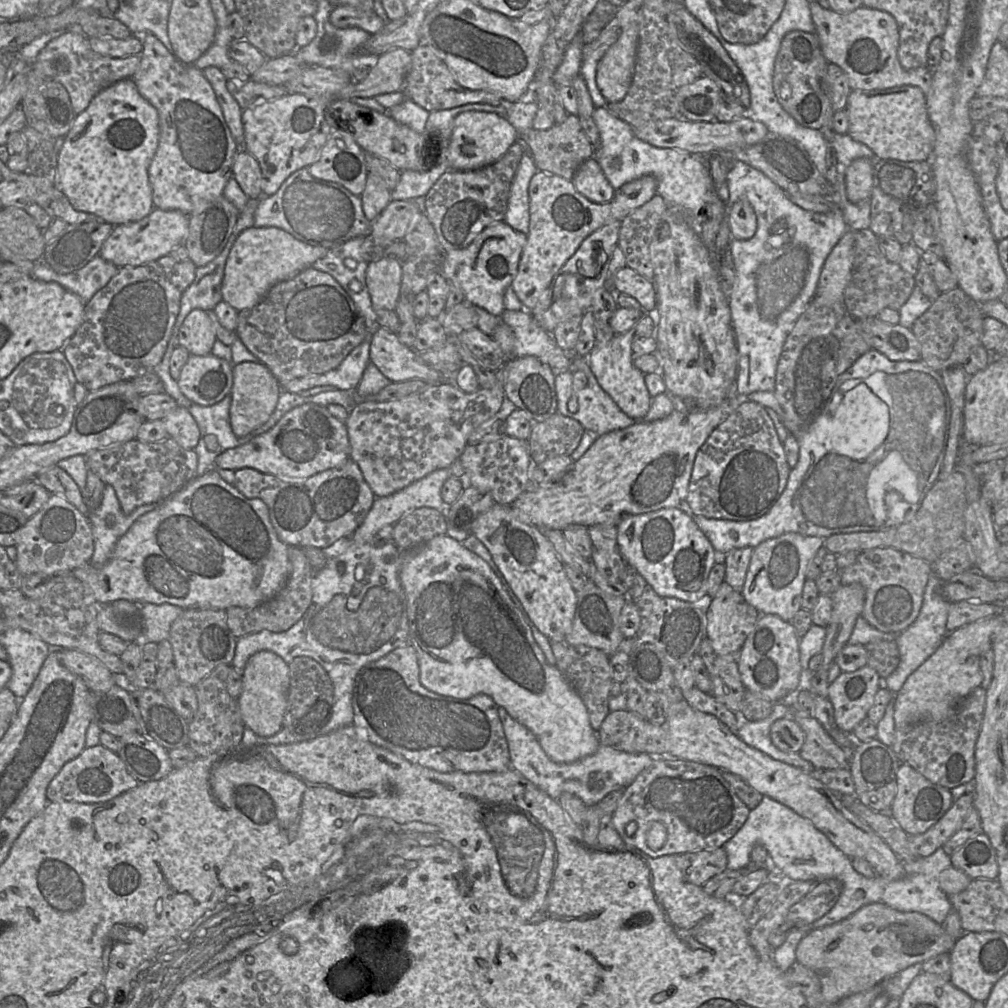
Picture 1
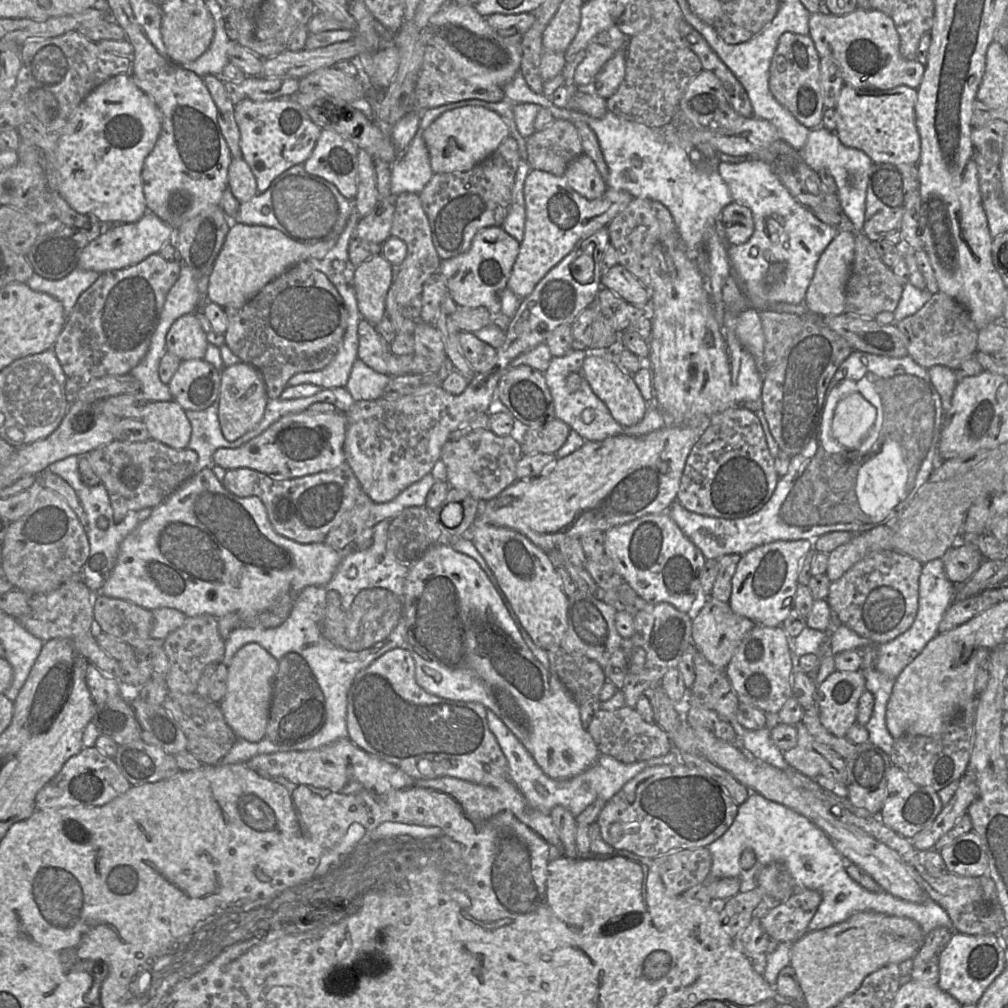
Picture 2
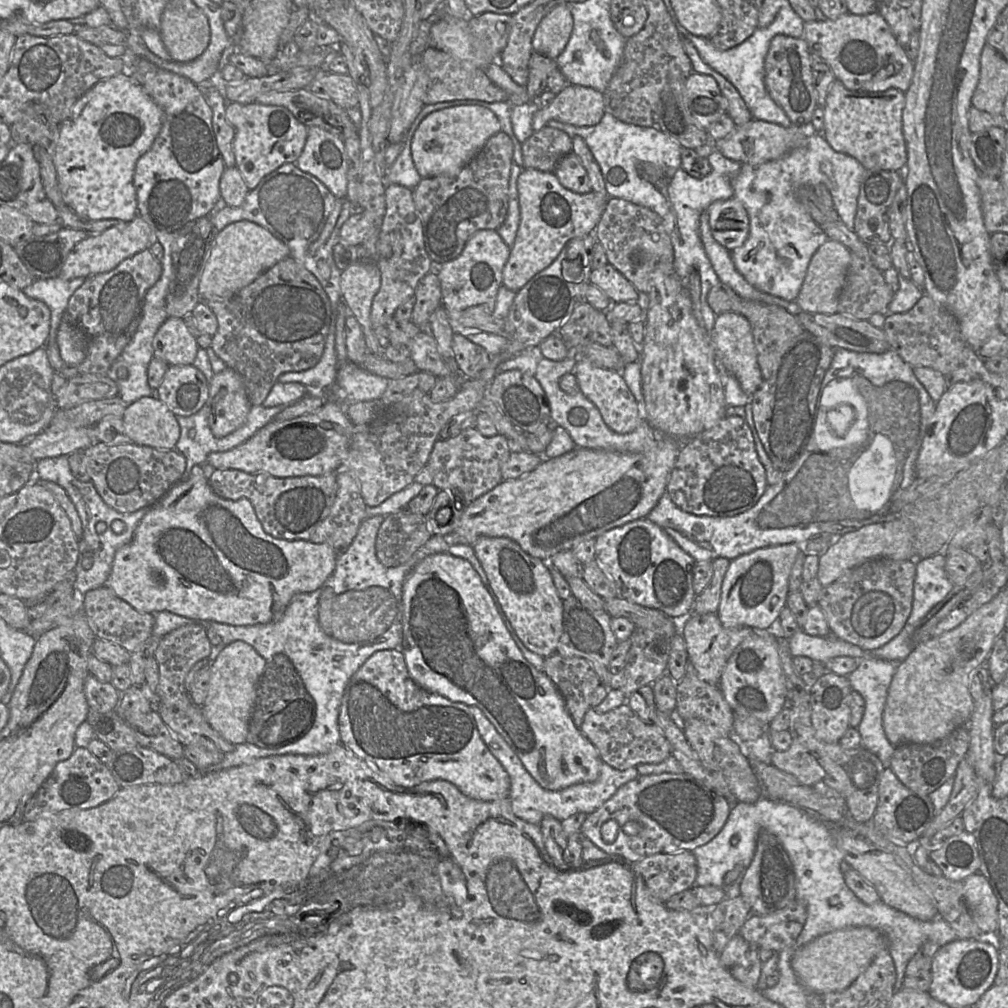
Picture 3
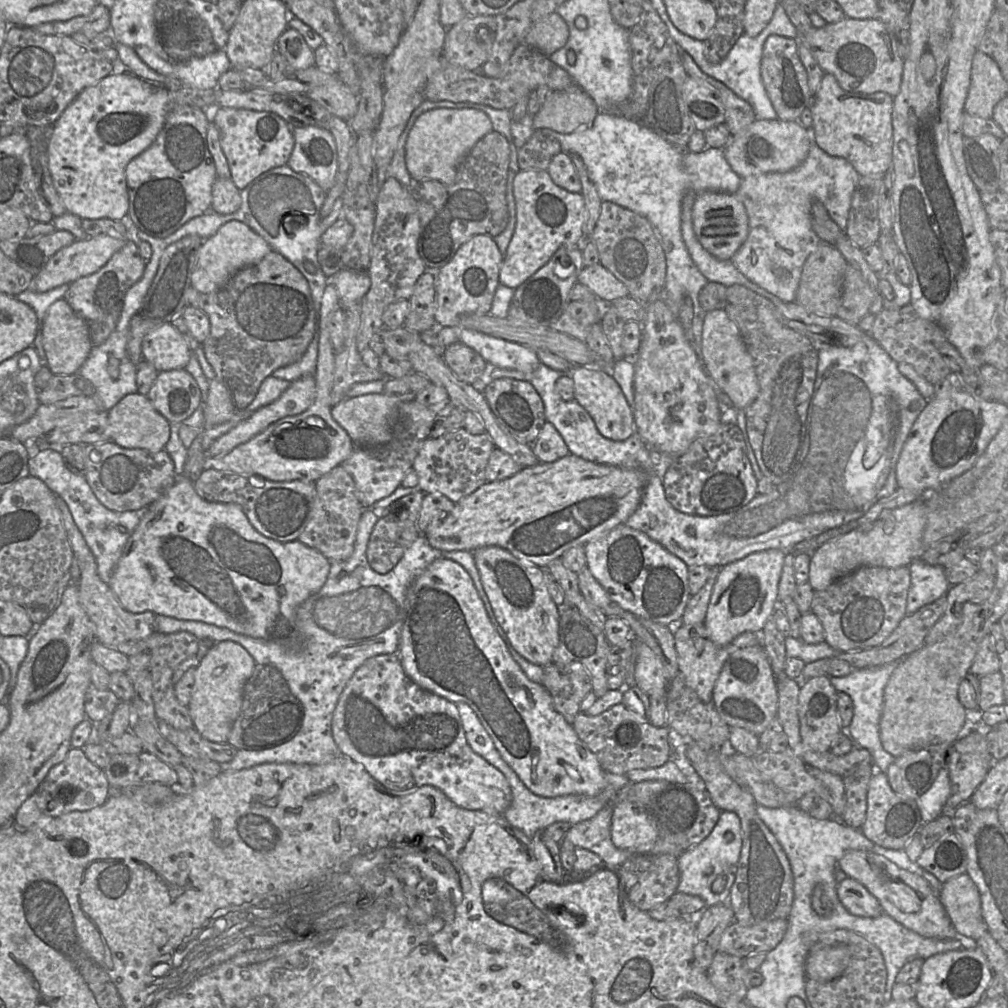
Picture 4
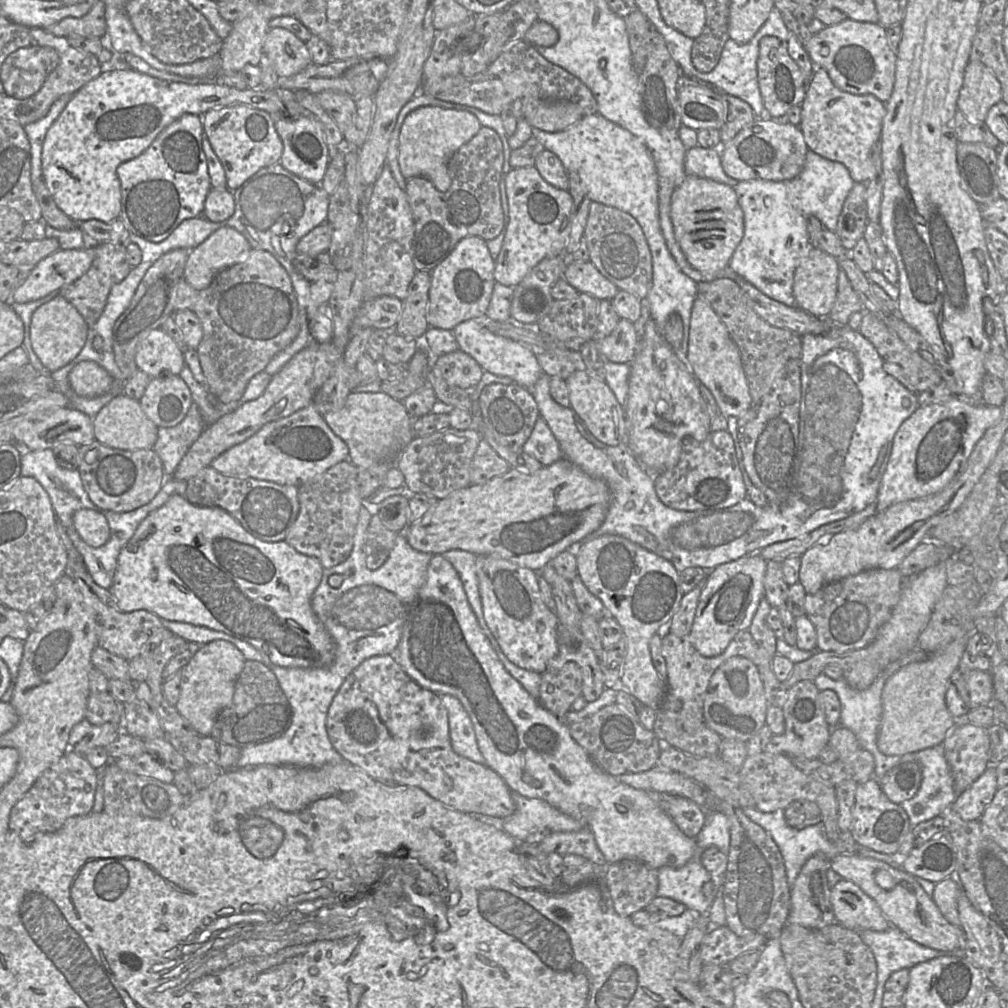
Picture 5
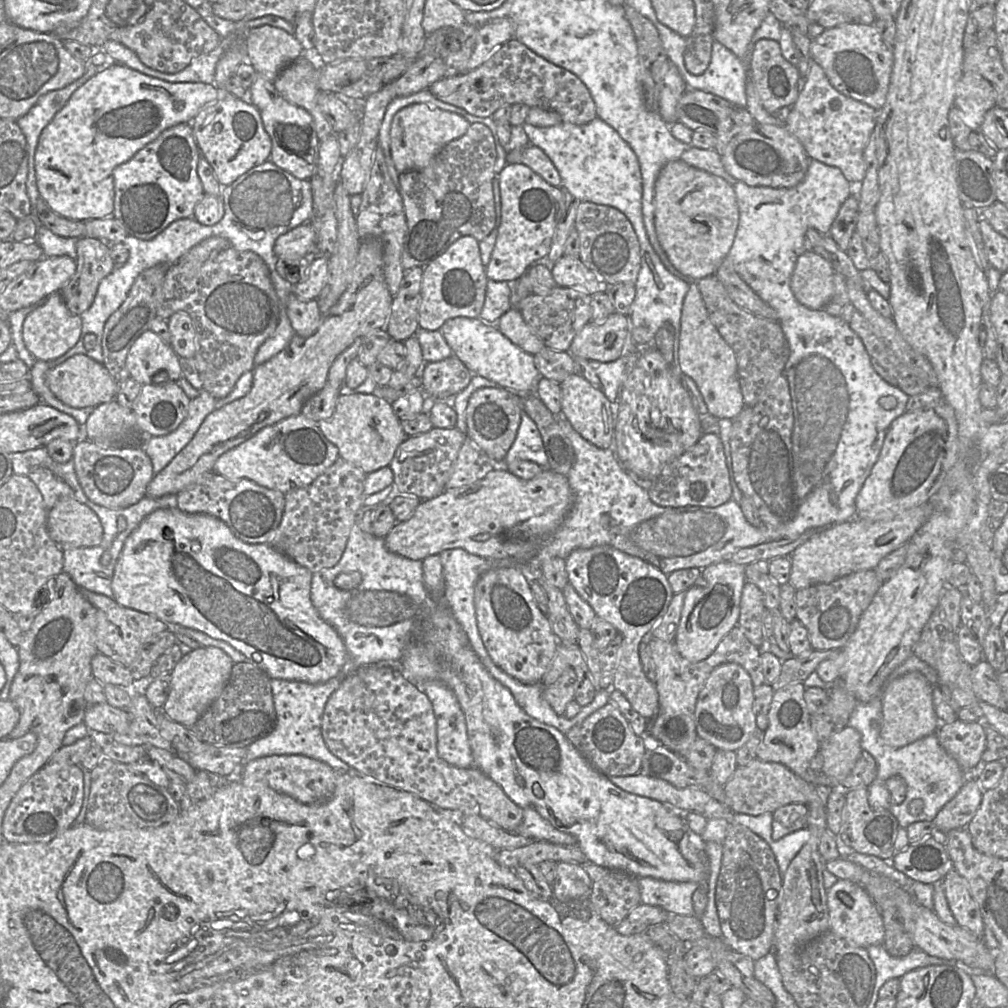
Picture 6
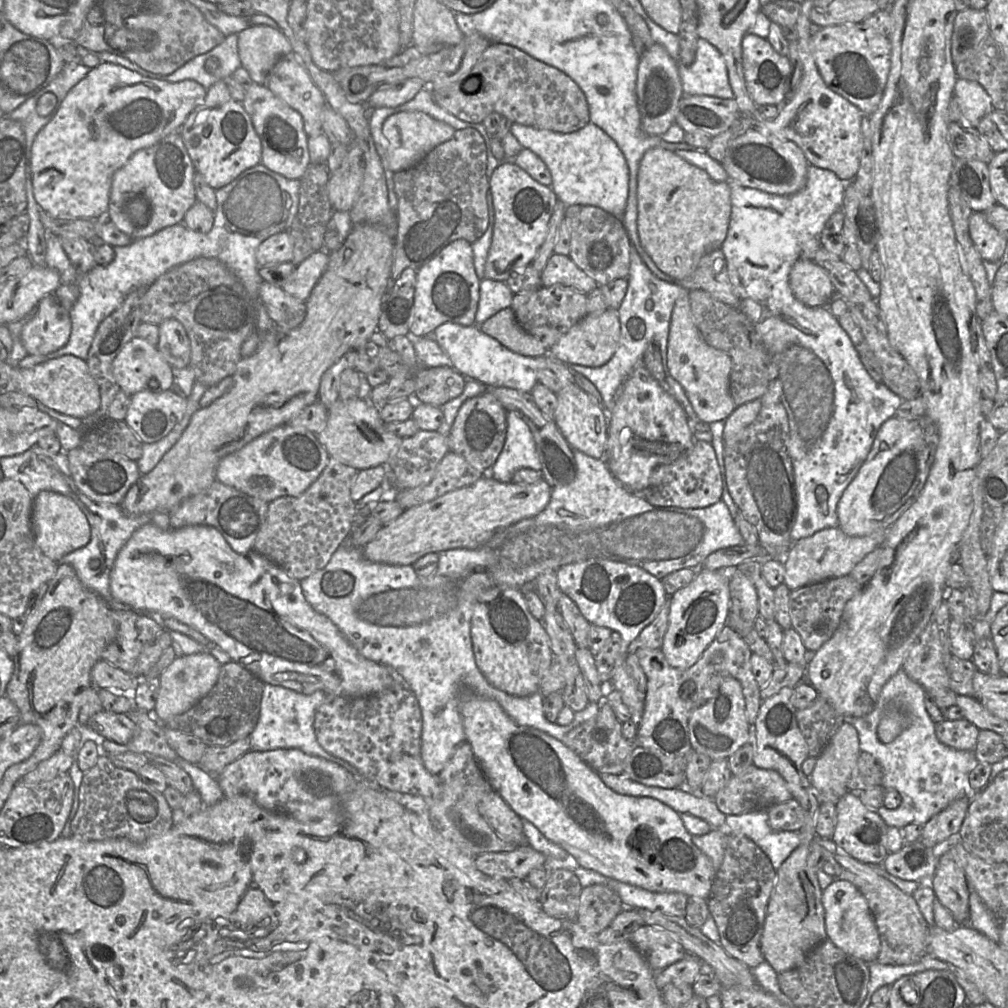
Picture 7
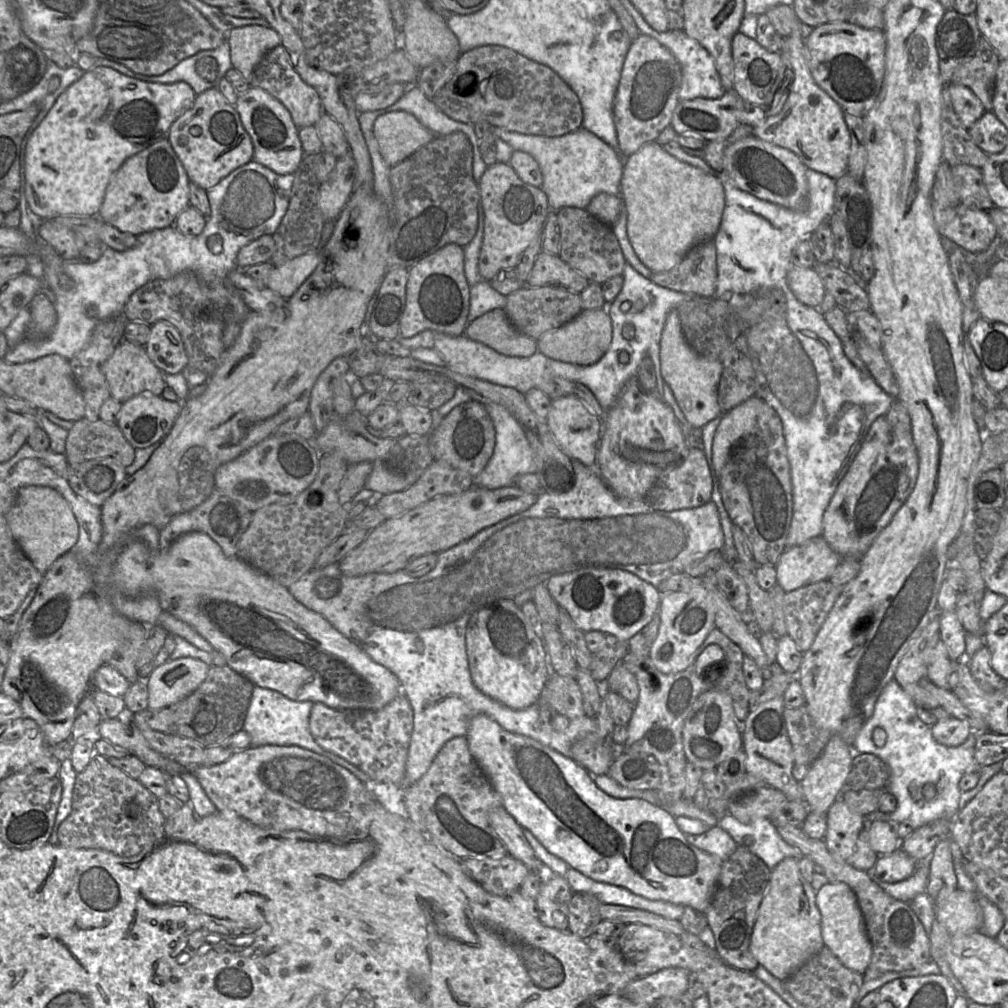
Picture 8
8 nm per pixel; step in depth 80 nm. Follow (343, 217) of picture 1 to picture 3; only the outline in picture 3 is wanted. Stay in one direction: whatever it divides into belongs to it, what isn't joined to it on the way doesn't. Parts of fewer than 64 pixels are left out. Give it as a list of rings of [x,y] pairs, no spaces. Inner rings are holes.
[[[289,163],[263,177],[258,185],[249,191],[241,207],[232,208],[219,202],[209,219],[216,233],[242,220],[261,226],[288,246],[289,257],[307,268],[308,248],[319,237],[336,200],[321,181],[300,170],[295,163]]]

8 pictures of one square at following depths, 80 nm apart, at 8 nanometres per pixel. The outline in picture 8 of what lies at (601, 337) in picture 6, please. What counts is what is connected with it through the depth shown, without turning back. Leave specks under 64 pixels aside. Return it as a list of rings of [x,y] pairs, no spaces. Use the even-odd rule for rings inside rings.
[[[605,308],[583,309],[570,322],[543,333],[536,341],[545,356],[578,365],[591,365],[601,359],[612,340],[612,321]]]

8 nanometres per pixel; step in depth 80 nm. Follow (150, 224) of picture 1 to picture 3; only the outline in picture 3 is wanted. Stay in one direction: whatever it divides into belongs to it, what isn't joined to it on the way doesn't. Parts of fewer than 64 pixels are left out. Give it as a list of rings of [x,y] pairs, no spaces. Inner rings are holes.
[[[139,216],[126,225],[111,227],[99,235],[88,235],[78,242],[68,254],[59,277],[62,279],[74,279],[79,277],[91,277],[116,268],[125,259],[138,252],[149,250],[156,243],[156,234],[152,228]]]

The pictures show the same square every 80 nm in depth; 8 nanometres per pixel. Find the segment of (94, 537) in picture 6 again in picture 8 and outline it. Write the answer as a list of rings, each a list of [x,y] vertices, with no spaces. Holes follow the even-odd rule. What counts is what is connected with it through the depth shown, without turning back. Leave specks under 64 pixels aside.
[[[47,486],[18,488],[15,503],[7,514],[7,524],[20,549],[42,574],[57,558],[72,550],[79,537],[79,525],[70,504],[58,491]]]

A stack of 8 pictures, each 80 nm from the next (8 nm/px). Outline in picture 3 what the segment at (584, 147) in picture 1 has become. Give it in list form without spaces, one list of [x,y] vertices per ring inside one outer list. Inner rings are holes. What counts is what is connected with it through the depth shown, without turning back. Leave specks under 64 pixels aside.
[[[543,127],[522,143],[522,168],[554,172],[559,161],[573,150],[573,139],[564,131]]]

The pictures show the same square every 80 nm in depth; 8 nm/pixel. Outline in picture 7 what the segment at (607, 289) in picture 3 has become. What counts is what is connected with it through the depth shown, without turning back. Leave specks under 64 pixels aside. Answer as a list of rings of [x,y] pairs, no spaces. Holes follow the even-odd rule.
[[[553,254],[541,271],[542,287],[563,285],[588,294],[598,284],[568,256]]]

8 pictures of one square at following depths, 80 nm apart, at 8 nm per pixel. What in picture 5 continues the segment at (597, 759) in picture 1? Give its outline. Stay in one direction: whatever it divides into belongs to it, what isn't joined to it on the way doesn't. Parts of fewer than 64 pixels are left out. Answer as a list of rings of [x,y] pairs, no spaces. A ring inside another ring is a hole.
[[[511,791],[515,804],[514,812],[501,820],[501,827],[512,838],[526,840],[532,835],[546,835],[556,832],[574,832],[584,824],[560,812],[546,801],[526,798]]]

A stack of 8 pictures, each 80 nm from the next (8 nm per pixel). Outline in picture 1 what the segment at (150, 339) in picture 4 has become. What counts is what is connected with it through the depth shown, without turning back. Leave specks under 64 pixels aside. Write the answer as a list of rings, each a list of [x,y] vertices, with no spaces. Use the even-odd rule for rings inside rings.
[[[202,309],[188,313],[176,330],[176,345],[185,347],[191,355],[210,354],[216,340],[210,313]]]

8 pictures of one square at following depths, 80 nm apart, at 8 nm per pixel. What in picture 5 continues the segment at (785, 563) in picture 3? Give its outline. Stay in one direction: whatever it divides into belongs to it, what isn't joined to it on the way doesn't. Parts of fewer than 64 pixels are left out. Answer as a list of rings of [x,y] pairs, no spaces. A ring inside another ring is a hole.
[[[754,553],[708,570],[695,619],[687,636],[702,656],[721,654],[738,632],[748,630],[761,600],[765,597],[763,580],[766,568],[767,561]]]

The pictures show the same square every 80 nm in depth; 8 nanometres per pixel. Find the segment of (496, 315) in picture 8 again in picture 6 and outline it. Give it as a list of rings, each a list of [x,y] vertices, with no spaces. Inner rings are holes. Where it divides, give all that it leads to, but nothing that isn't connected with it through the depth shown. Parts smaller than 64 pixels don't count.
[[[510,308],[496,323],[497,329],[525,352],[536,355],[545,348],[542,340],[524,321],[516,308]]]

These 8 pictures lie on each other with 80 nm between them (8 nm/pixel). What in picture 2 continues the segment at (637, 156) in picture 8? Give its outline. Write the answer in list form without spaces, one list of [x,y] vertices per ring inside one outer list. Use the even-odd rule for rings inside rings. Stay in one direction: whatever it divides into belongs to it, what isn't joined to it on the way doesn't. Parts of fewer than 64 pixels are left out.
[[[732,201],[720,213],[719,219],[724,226],[725,240],[730,245],[740,245],[747,242],[754,231],[754,221],[751,210]]]

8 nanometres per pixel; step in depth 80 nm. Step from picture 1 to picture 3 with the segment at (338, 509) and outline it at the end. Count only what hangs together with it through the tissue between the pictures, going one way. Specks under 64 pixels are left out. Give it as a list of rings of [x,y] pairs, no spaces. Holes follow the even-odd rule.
[[[215,469],[208,482],[221,498],[249,500],[264,531],[284,540],[308,540],[315,527],[329,514],[337,492],[336,472],[323,476],[276,478],[267,473]]]

